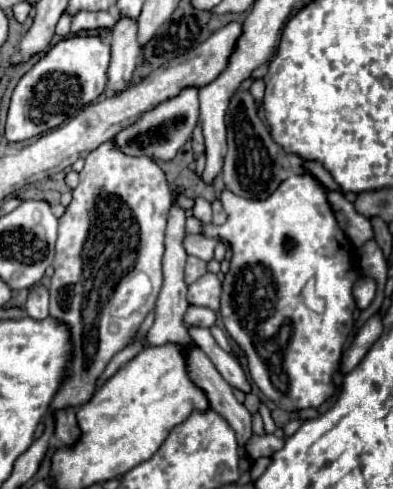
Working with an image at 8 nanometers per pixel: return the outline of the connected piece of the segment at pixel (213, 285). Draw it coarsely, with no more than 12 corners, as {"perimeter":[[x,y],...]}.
{"perimeter":[[213,273],[189,285],[189,305],[219,311],[221,281]]}

